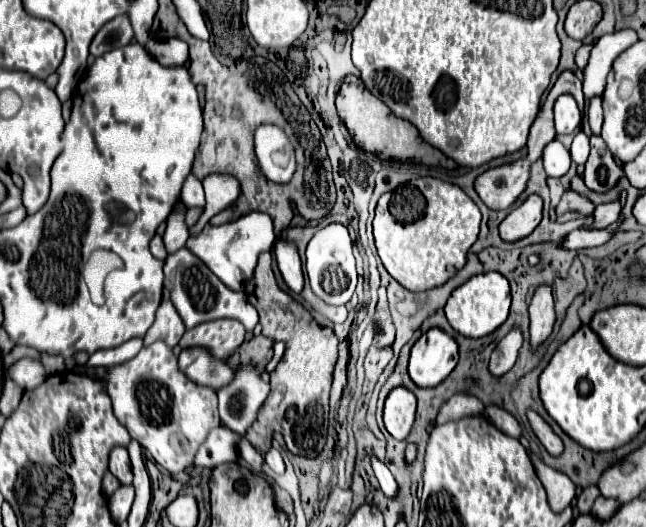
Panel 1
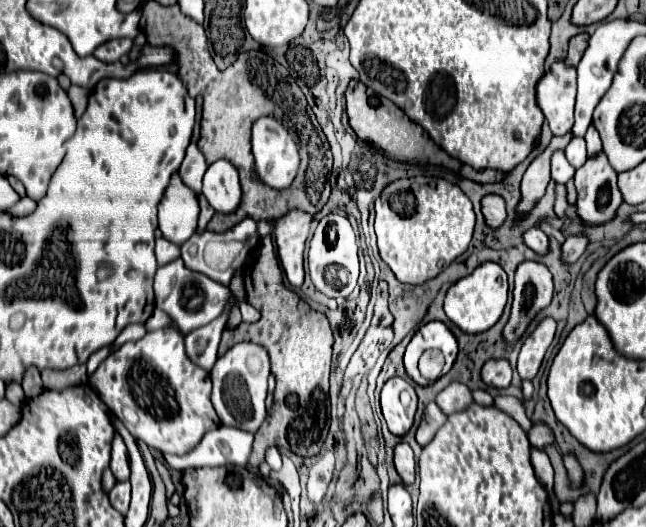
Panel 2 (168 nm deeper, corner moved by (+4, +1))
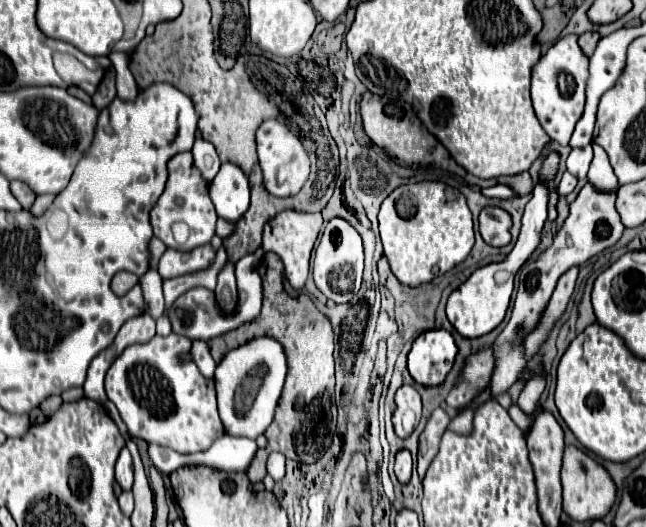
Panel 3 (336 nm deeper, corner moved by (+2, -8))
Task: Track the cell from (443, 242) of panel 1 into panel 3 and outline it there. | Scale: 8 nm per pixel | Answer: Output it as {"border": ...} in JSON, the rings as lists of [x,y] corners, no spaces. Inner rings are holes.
{"border":[[[415,182],[395,188],[389,198],[383,200],[379,210],[379,232],[391,270],[403,284],[419,286],[431,282],[467,258],[473,248],[473,220],[459,190],[443,182]]]}

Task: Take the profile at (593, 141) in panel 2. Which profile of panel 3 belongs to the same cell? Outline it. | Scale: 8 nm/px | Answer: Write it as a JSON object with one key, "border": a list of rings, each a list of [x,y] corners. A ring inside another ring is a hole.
{"border":[[[593,144],[593,150],[595,150],[595,158],[593,158],[589,174],[587,174],[589,184],[593,184],[599,192],[617,192],[619,182],[617,182],[617,176],[613,174],[613,168],[609,164],[605,150],[601,150],[601,146],[597,146],[597,144]]]}

